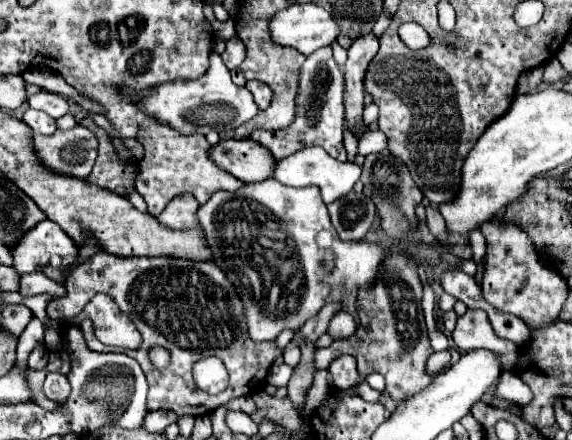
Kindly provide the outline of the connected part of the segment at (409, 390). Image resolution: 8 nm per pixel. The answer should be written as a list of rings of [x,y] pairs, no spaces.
[[[390,250],[374,288],[360,290],[356,304],[360,326],[354,336],[358,340],[334,340],[328,348],[316,348],[314,370],[326,370],[334,358],[352,354],[358,360],[358,374],[364,378],[372,372],[382,374],[386,378],[386,392],[396,402],[408,400],[414,392],[426,388],[432,378],[424,372],[424,366],[434,350],[428,340],[422,312],[422,282],[416,274],[414,260],[398,250]]]

